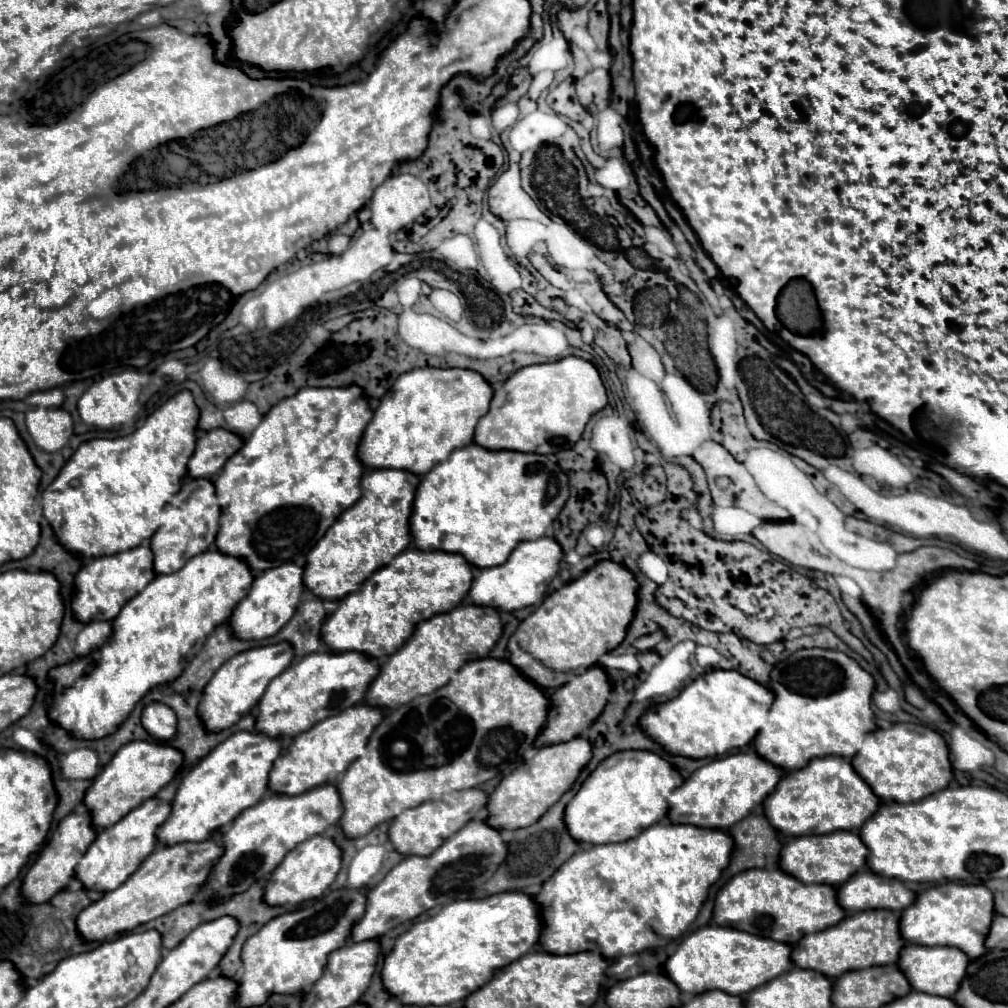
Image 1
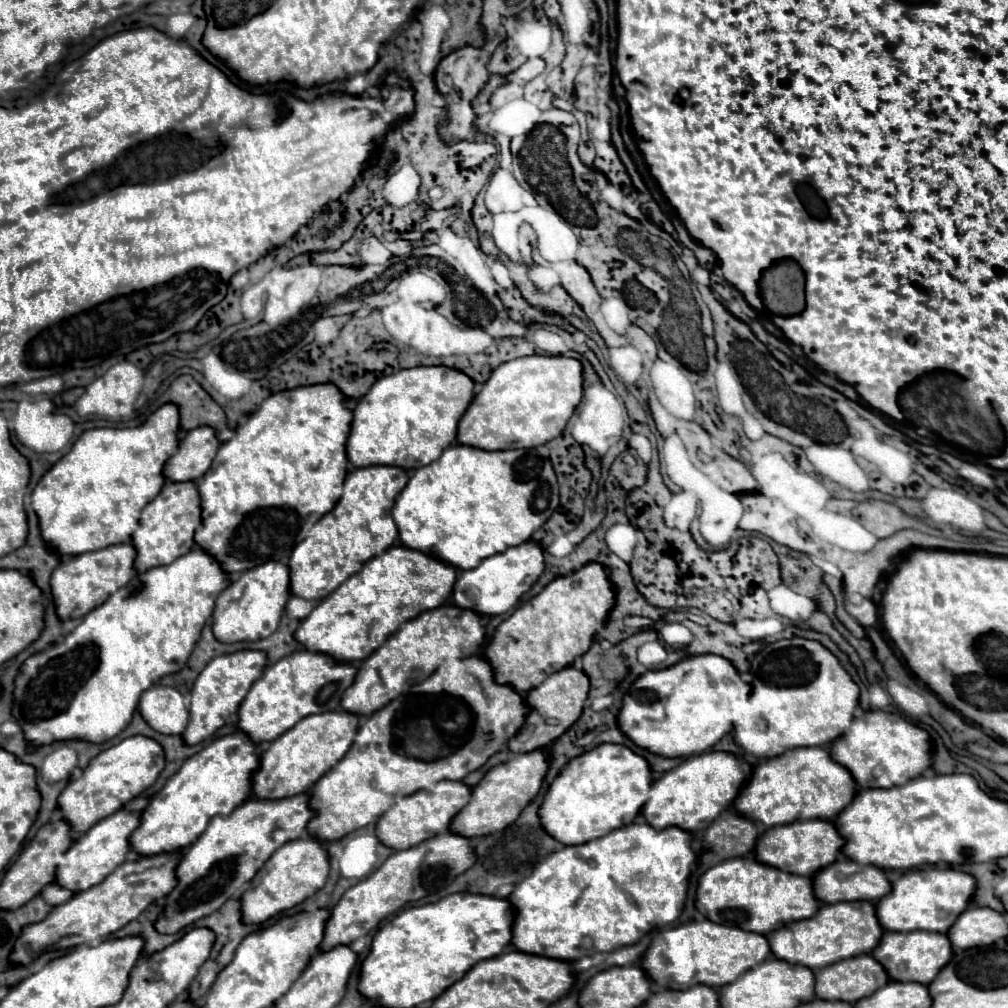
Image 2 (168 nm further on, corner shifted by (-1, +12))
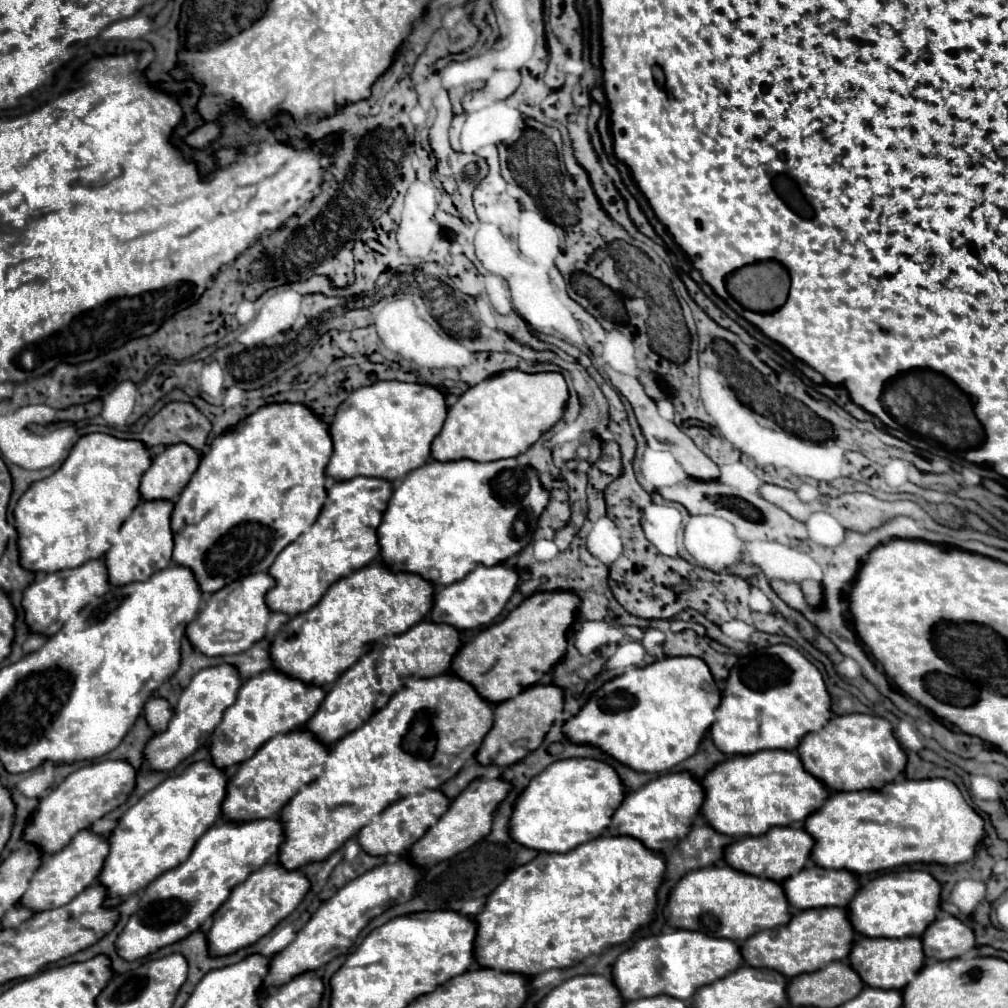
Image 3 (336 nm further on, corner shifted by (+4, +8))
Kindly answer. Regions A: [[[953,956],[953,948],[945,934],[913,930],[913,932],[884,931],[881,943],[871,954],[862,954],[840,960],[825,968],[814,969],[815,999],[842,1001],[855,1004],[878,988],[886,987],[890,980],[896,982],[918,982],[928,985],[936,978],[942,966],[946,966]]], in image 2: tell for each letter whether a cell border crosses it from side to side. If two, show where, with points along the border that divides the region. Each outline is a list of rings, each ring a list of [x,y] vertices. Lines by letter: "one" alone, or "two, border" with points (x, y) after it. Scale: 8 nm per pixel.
A: two, border (871, 954), (883, 967), (890, 979)

